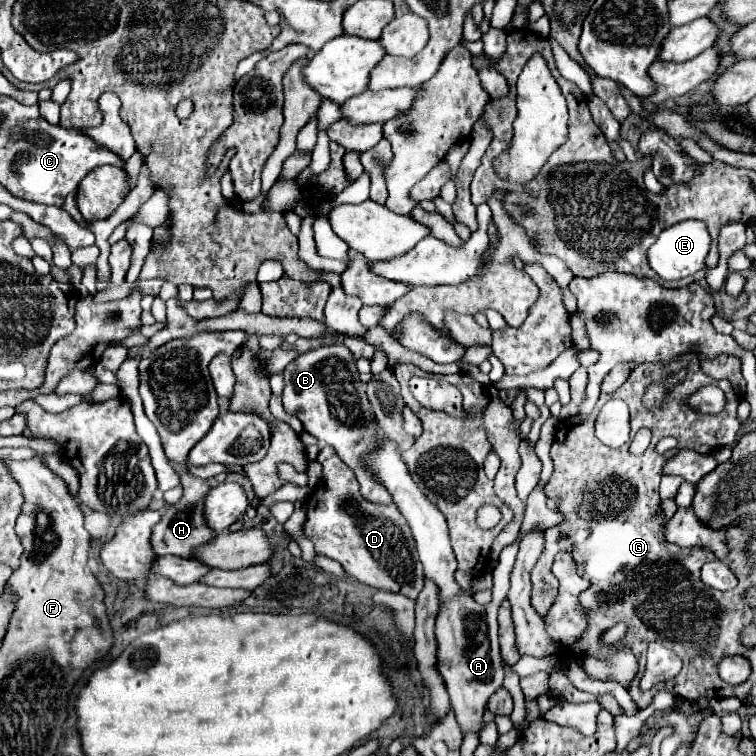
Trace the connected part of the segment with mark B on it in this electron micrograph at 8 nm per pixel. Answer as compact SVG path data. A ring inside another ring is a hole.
M344 344L308 350L290 362L284 368L282 402L286 412L294 414L304 424L306 432L310 432L320 444L324 442L332 446L342 462L352 468L364 498L384 504L392 500L390 492L386 492L386 488L370 476L370 468L366 468L366 456L370 454L368 448L378 444L378 420L374 420L364 384L360 382L356 358Z

